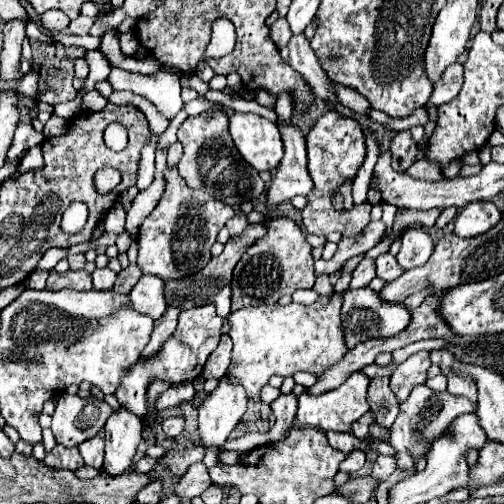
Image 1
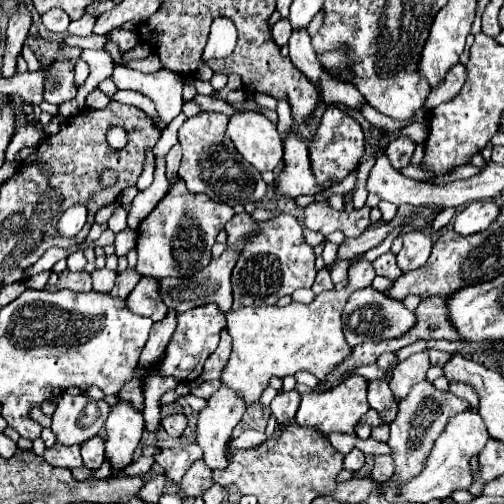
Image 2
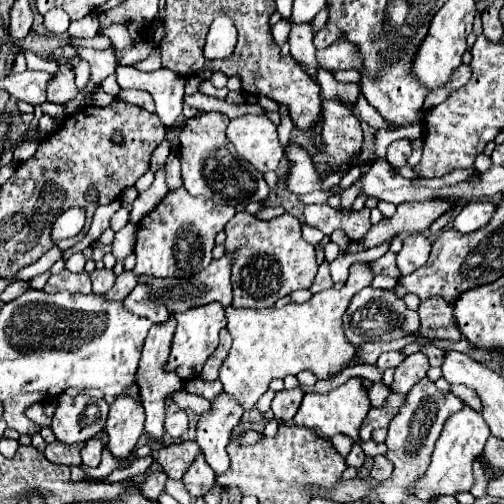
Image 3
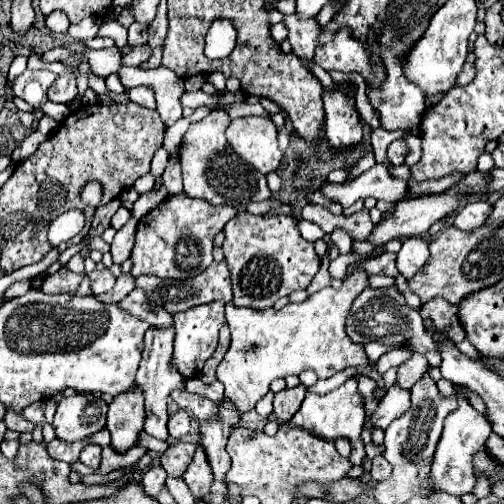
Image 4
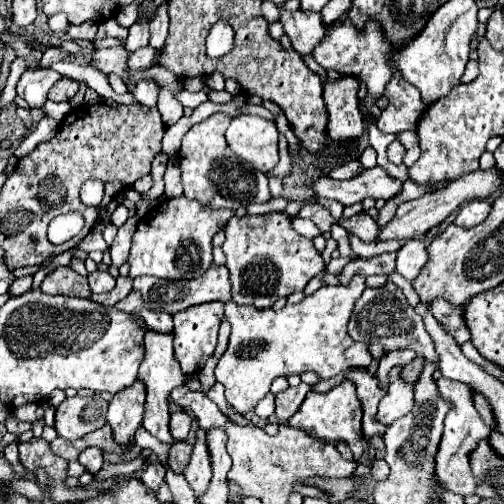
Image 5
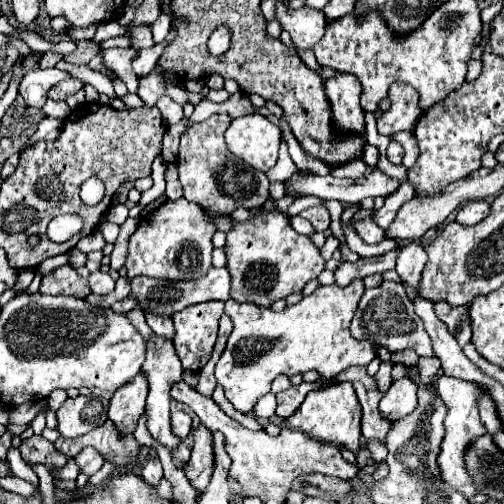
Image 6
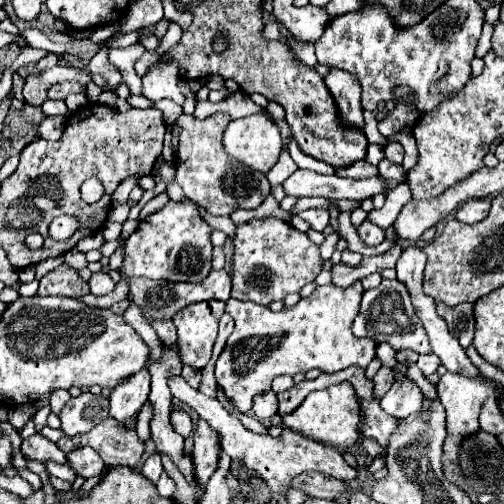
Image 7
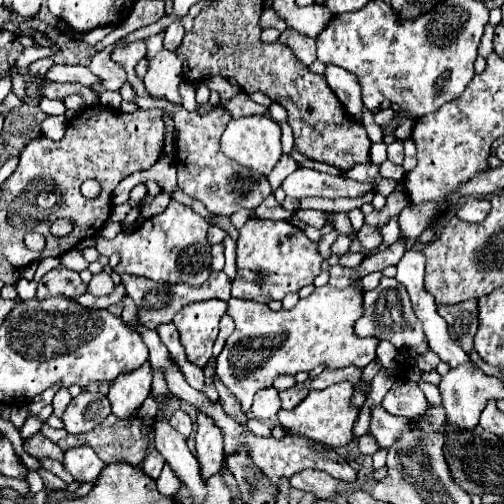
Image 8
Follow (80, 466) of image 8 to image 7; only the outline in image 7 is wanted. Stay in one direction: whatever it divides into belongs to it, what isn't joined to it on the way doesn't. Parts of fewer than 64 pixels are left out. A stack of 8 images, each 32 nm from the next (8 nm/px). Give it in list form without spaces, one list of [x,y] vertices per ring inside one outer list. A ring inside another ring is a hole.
[[[88,446],[66,454],[66,464],[76,472],[76,476],[82,476],[84,480],[88,480],[104,470],[104,462],[96,454],[96,450],[88,448]]]

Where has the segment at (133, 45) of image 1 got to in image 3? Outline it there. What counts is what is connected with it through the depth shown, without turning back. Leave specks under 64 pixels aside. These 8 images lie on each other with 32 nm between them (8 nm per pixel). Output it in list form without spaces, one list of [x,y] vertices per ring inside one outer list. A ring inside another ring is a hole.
[[[110,24],[110,26],[106,26],[100,34],[102,34],[102,36],[108,36],[118,52],[124,52],[124,50],[128,50],[128,48],[132,46],[128,28],[126,28],[124,24]]]

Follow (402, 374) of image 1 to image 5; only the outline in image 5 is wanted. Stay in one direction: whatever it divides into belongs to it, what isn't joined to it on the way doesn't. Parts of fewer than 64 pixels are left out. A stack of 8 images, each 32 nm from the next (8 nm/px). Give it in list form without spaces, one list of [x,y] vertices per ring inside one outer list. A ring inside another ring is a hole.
[[[418,356],[414,362],[410,362],[410,364],[406,364],[404,366],[404,370],[402,370],[402,378],[406,380],[406,382],[416,382],[418,380],[418,376],[420,376],[420,372],[422,372],[422,362],[424,362],[424,358],[422,356]]]

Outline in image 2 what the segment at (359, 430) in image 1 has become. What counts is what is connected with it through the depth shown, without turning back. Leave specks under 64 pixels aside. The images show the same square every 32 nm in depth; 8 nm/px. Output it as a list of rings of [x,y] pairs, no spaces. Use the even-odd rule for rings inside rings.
[[[370,410],[370,412],[360,420],[360,424],[358,424],[358,430],[356,430],[358,438],[368,440],[368,438],[370,438],[370,430],[372,430],[372,428],[376,428],[376,426],[386,426],[386,420],[382,418],[382,414],[380,414],[380,412]]]

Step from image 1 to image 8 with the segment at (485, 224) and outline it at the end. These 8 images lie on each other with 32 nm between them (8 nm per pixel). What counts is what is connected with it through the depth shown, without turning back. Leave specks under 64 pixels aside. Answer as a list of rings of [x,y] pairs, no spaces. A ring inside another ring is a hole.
[[[468,198],[460,204],[456,216],[466,222],[482,222],[490,212],[490,200],[486,198]]]

